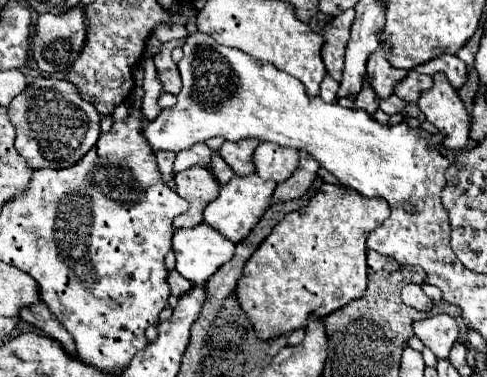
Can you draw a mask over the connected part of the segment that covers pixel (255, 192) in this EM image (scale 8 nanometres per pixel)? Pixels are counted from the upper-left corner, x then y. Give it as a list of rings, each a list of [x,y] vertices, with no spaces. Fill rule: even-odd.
[[[257,173],[247,177],[233,177],[229,183],[221,185],[219,197],[207,205],[205,223],[215,231],[219,231],[223,237],[227,237],[231,243],[243,241],[251,233],[251,229],[259,223],[263,213],[269,209],[275,187],[277,183],[263,181]]]

